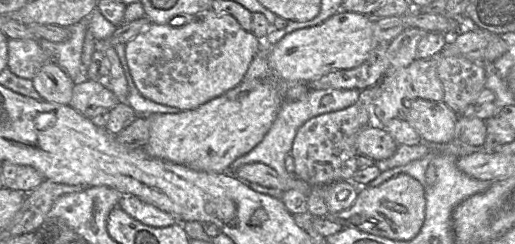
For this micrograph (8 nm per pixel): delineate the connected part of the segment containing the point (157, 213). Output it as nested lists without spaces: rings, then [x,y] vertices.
[[[124,195],[118,207],[141,223],[152,227],[167,227],[178,223],[177,219],[154,205],[132,195]]]

